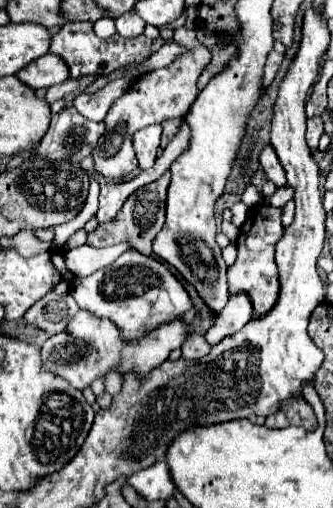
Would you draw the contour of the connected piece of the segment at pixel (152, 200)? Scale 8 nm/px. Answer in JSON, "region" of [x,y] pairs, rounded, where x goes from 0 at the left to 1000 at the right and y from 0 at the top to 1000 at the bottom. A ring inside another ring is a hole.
{"region":[[[495,339],[477,354],[405,374],[381,398],[369,402],[369,409],[357,413],[357,421],[333,433],[333,437],[309,437],[297,441],[267,465],[261,465],[261,480],[267,484],[291,484],[291,488],[309,488],[309,484],[339,484],[339,480],[357,480],[369,472],[393,476],[417,496],[429,500],[453,500],[453,480],[459,480],[459,469],[471,465],[471,457],[483,453],[489,437],[495,437],[495,386],[502,386],[502,366],[508,366],[508,339]]]}

